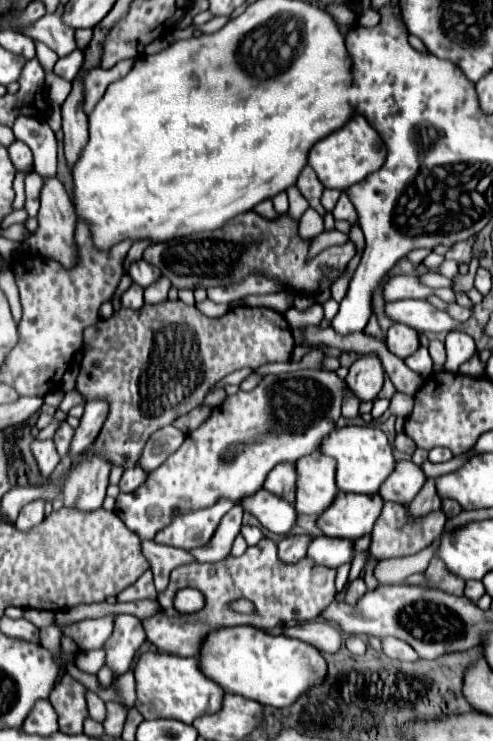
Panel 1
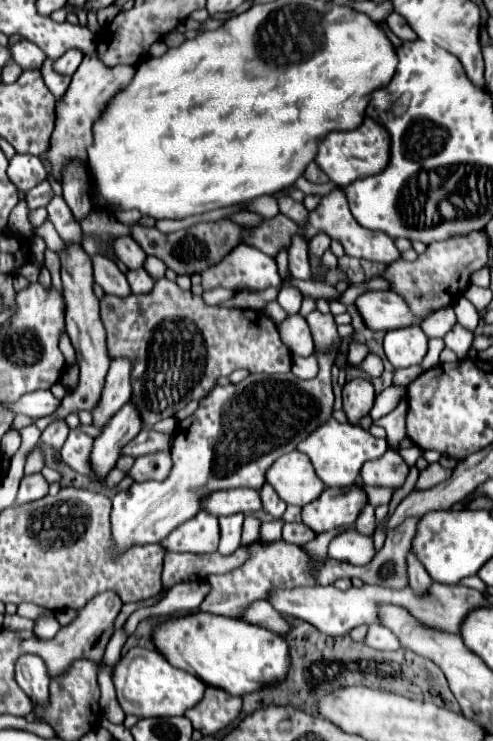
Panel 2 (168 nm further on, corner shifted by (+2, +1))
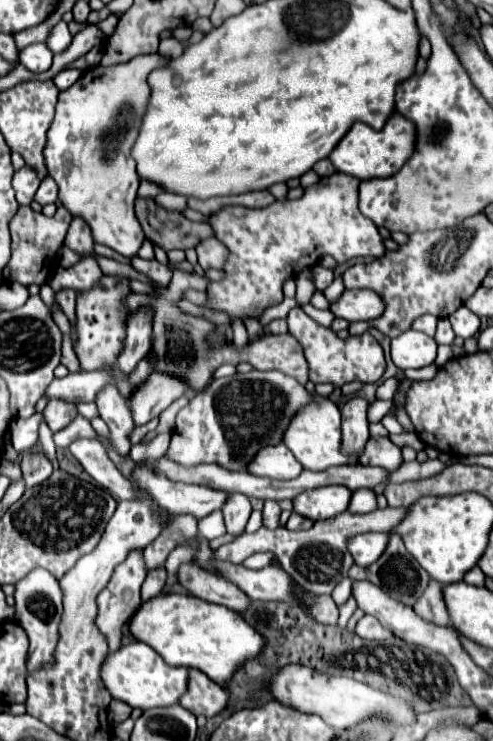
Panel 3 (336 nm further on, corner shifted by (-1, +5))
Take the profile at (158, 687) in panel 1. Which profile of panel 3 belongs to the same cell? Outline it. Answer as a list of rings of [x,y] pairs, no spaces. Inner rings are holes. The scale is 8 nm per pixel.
[[[133,641],[131,645],[121,647],[115,655],[107,655],[107,663],[101,667],[101,679],[113,699],[119,699],[131,707],[153,709],[179,703],[189,685],[189,669],[171,667],[149,645]]]

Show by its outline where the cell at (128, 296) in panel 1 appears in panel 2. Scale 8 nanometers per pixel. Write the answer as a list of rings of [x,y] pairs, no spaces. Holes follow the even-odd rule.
[[[140,267],[140,271],[128,271],[126,273],[128,283],[132,287],[132,293],[148,293],[154,287],[154,279],[148,277],[148,271],[144,271],[144,267]]]

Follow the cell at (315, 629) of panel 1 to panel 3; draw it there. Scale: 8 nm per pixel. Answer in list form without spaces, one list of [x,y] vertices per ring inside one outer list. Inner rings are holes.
[[[181,565],[179,585],[183,585],[195,597],[207,603],[217,603],[233,611],[247,611],[251,607],[249,597],[235,583],[227,579],[219,579],[215,575],[207,575],[207,571],[199,571],[199,567]]]

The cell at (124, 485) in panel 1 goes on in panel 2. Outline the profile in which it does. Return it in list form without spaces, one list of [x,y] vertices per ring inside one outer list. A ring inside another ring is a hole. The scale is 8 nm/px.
[[[158,451],[138,457],[128,473],[134,477],[134,481],[150,481],[150,479],[160,481],[168,477],[170,469],[172,469],[170,451]]]

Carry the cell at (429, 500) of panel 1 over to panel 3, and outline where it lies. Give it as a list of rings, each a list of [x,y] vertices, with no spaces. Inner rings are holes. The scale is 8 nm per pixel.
[[[393,533],[389,543],[387,543],[387,549],[385,553],[369,567],[361,569],[359,565],[353,565],[349,569],[349,577],[353,581],[371,581],[373,585],[379,585],[387,595],[391,595],[393,599],[399,599],[401,603],[407,603],[409,607],[413,607],[415,599],[421,595],[421,591],[427,587],[429,583],[429,575],[427,571],[423,571],[423,567],[419,567],[417,559],[413,559],[407,549],[405,549],[405,543],[403,543],[403,537],[399,533]]]

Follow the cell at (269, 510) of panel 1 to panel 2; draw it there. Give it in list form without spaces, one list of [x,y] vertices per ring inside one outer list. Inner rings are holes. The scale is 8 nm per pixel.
[[[240,487],[232,491],[216,491],[216,495],[208,499],[208,507],[204,507],[204,511],[216,517],[234,515],[234,513],[250,513],[258,509],[262,509],[260,493],[248,487]]]

